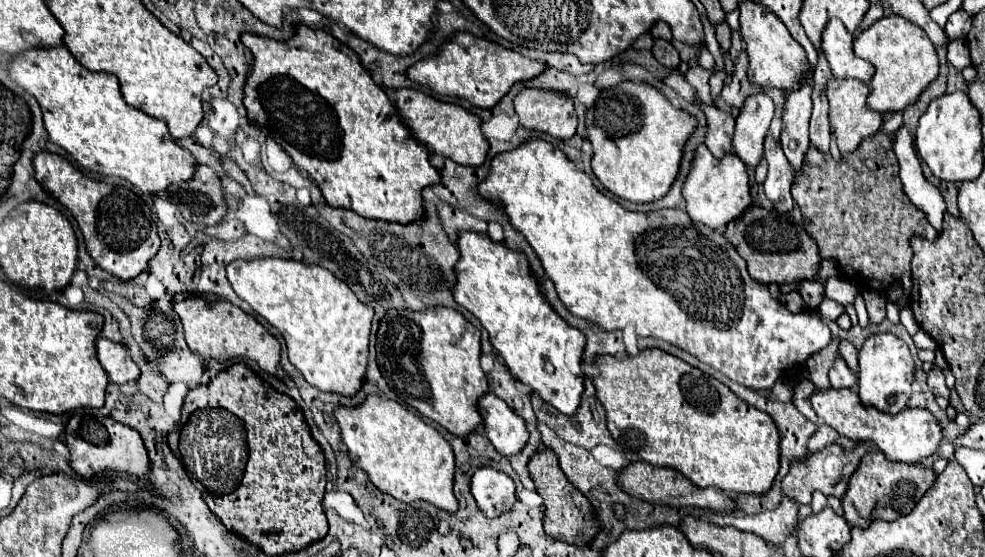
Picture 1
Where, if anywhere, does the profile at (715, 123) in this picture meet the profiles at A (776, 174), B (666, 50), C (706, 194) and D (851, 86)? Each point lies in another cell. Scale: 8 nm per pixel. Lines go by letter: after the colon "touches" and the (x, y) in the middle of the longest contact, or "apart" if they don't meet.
A: apart
B: apart
C: touches (713, 154)
D: apart

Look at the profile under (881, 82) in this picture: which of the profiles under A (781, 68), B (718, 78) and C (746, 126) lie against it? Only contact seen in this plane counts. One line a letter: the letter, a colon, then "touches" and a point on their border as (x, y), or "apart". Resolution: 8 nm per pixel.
A: apart
B: apart
C: apart

